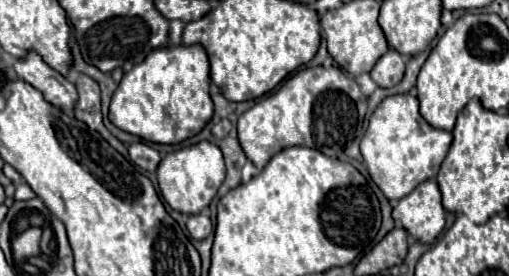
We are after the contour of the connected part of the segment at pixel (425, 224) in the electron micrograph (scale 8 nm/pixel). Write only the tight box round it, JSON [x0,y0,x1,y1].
[393,181,445,243]

